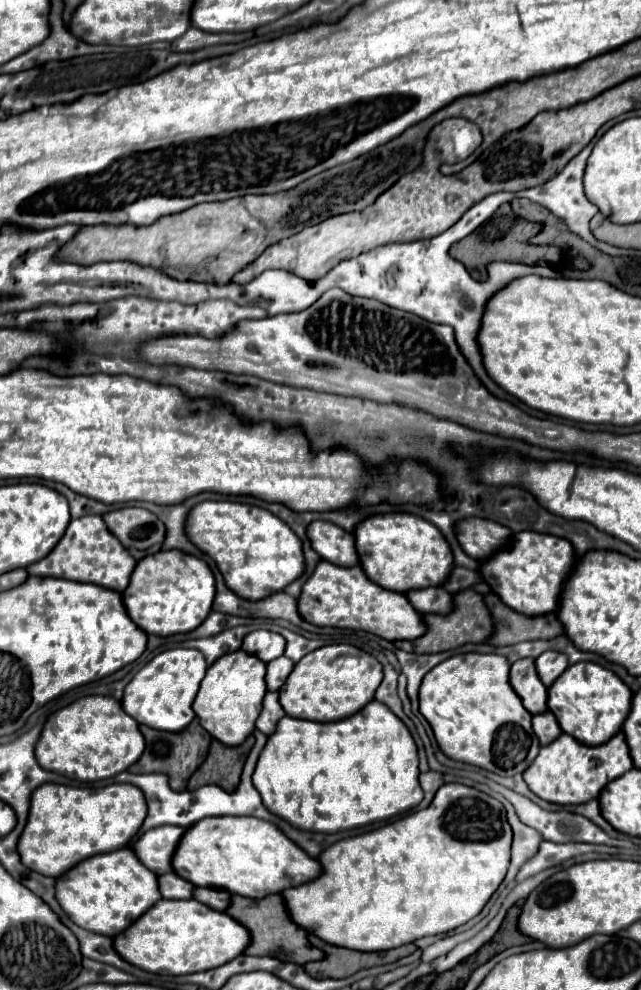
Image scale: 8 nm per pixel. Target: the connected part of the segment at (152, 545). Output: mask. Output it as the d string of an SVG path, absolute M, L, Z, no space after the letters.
M124 507L104 515L108 529L132 553L134 559L144 559L162 551L166 527L164 523L142 507Z

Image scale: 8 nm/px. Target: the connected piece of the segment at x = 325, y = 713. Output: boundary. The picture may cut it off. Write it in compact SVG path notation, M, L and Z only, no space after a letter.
M326 645L308 657L302 657L288 681L280 689L280 705L286 715L310 721L338 721L358 713L366 703L374 699L374 693L382 681L382 665L370 653L354 645Z

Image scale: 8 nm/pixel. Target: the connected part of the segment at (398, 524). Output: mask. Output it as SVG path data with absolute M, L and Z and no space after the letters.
M386 513L364 519L356 531L356 549L362 569L384 589L408 593L414 589L440 587L454 569L454 555L436 525L410 513Z

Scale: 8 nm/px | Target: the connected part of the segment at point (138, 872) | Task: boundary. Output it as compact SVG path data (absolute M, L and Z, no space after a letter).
M124 847L120 851L88 857L88 861L82 861L76 869L70 869L64 877L58 877L56 899L60 901L64 913L82 929L94 927L88 931L114 937L146 913L160 899L160 891L156 875L136 859L132 849Z

